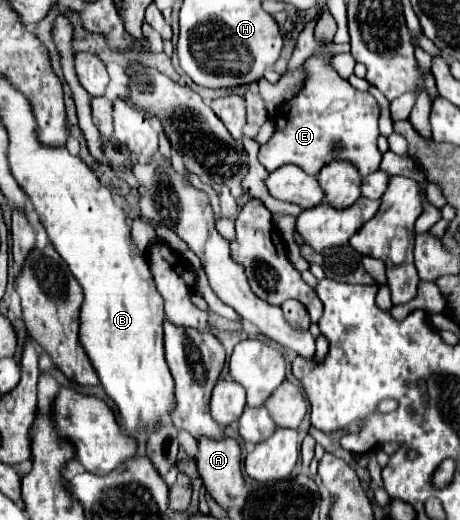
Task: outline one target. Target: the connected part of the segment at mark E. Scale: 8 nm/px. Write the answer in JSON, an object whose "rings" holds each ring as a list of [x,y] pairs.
{"rings":[[[309,57],[305,61],[309,73],[305,87],[275,113],[275,133],[259,149],[259,163],[269,173],[281,165],[293,163],[309,175],[319,175],[321,167],[335,159],[355,163],[363,177],[377,171],[381,163],[377,149],[379,105],[371,93],[357,91],[349,81],[339,77],[337,71],[327,67],[327,59],[329,57]]]}

